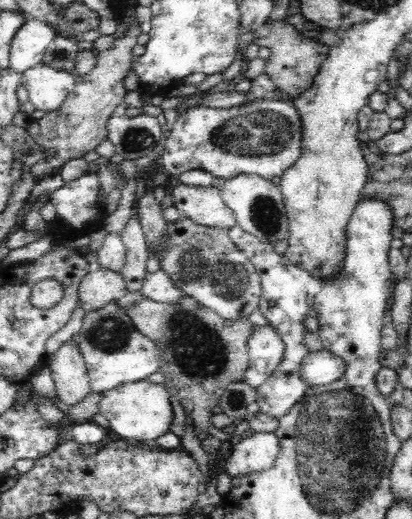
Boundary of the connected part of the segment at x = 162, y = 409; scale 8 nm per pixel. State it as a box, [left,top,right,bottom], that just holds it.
[98,380,174,444]

